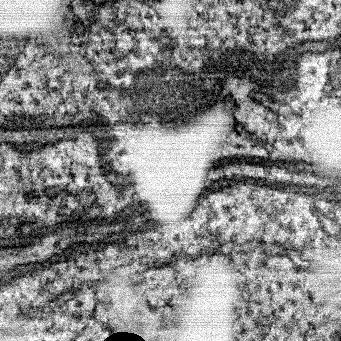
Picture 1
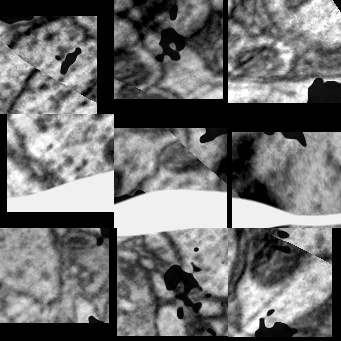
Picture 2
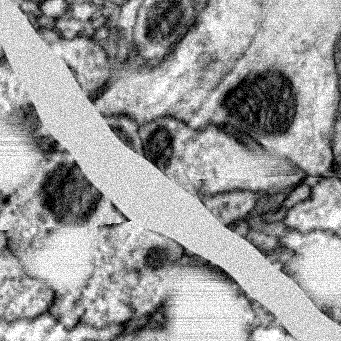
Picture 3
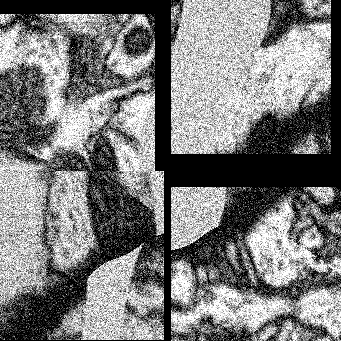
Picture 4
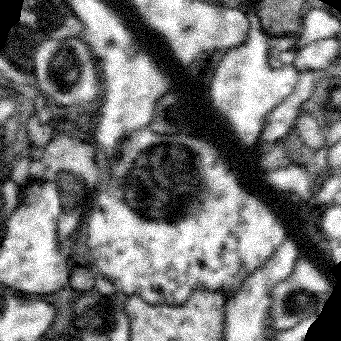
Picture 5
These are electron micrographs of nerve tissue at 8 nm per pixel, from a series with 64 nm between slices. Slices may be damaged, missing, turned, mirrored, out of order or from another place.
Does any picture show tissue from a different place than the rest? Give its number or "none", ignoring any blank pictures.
1

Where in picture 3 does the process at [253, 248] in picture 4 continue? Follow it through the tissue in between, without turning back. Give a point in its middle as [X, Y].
[331, 209]

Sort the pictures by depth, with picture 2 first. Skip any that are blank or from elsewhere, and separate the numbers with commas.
2, 3, 5, 4

